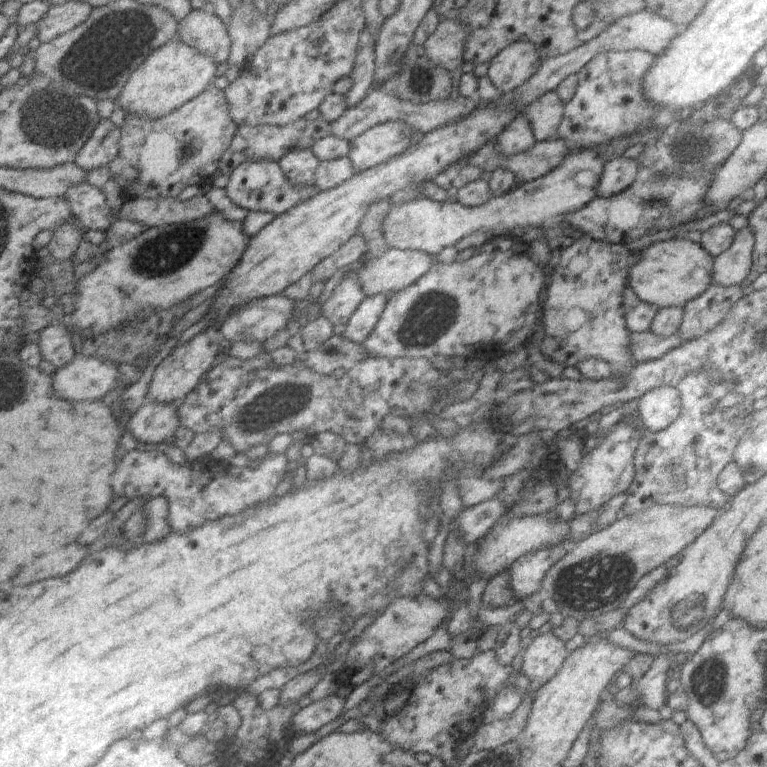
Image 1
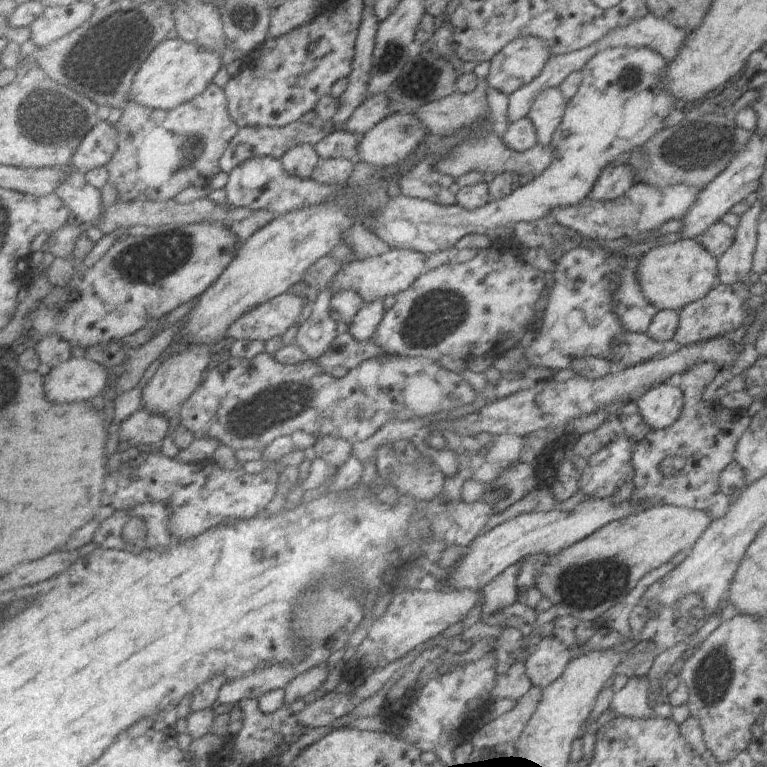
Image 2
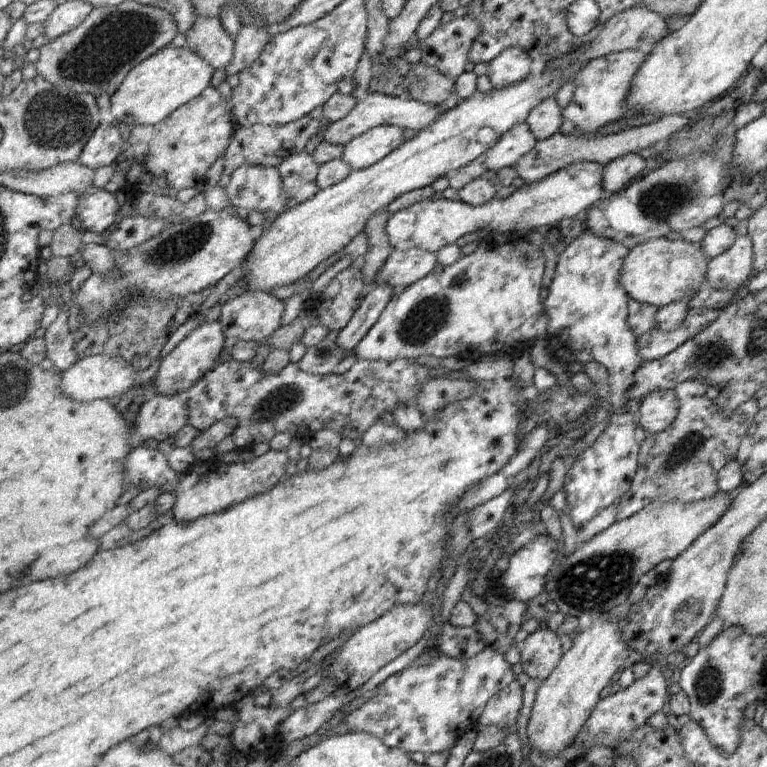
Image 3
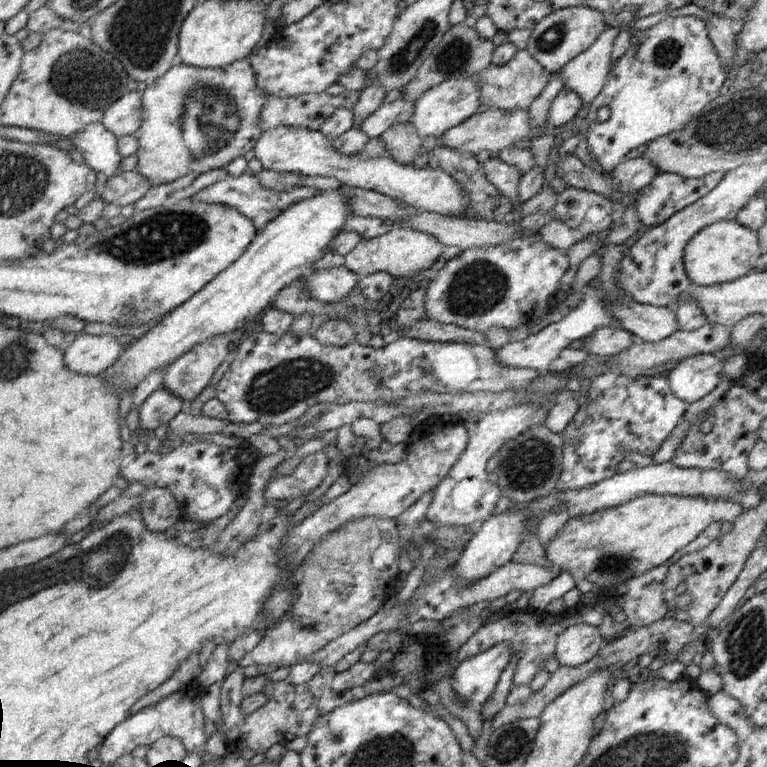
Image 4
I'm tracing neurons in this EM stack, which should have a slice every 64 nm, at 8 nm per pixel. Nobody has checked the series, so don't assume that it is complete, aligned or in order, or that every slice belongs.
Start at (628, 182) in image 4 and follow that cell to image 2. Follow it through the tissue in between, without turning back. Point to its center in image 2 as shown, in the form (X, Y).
(613, 183)

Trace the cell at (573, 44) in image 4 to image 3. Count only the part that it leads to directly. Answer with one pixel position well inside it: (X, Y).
(514, 66)

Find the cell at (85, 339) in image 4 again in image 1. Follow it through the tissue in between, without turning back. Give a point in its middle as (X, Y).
(85, 379)

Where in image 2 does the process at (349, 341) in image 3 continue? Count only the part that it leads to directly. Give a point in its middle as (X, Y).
(364, 327)

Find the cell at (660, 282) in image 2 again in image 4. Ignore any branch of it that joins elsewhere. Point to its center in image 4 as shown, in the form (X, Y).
(727, 250)

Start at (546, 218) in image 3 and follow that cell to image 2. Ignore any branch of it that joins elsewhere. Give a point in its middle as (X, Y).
(620, 104)

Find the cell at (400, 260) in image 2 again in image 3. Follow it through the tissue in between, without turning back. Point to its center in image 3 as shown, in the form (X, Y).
(409, 266)

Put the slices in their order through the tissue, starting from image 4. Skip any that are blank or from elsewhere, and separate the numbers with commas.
4, 2, 1, 3

